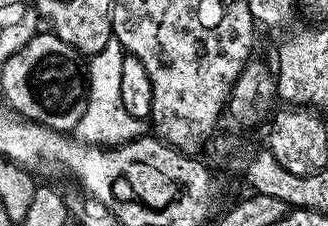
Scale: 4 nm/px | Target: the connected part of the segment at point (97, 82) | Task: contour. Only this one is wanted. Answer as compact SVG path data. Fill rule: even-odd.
M113 39L99 53L93 54L89 58L90 94L88 95L88 107L84 111L84 119L80 119L76 130L77 140L81 141L83 145L113 147L135 141L138 137L147 136L147 122L130 115L124 109L123 100L120 97L120 75L123 64L124 50L121 43Z

